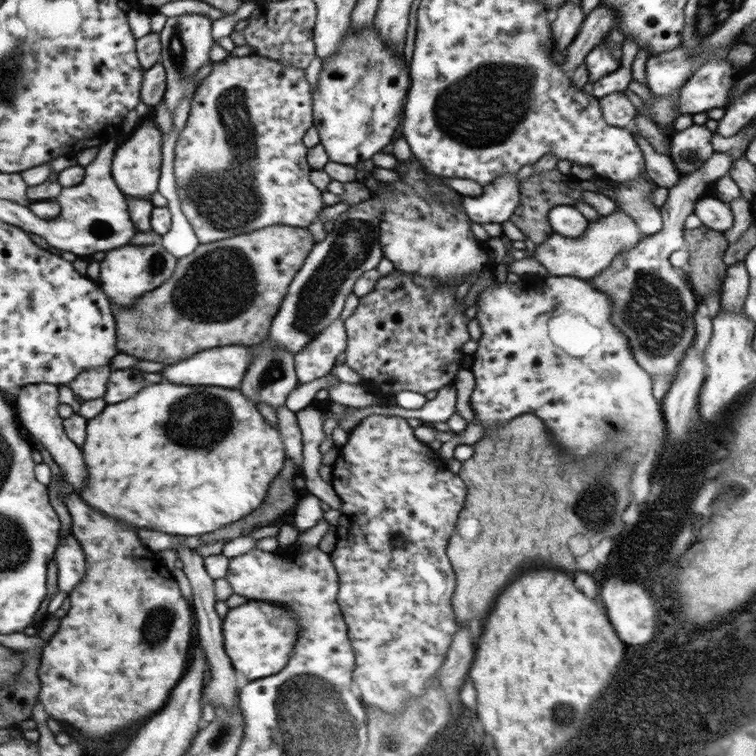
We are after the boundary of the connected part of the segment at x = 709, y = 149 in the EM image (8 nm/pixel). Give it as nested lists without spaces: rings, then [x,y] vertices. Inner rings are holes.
[[[692,123],[682,131],[671,135],[670,158],[681,174],[699,170],[713,156],[712,138],[715,134],[706,124]]]

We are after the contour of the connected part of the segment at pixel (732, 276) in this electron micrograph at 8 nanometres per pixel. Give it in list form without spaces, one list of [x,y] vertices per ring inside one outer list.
[[[744,262],[727,266],[727,278],[722,284],[720,306],[726,312],[740,312],[749,290],[749,274]]]

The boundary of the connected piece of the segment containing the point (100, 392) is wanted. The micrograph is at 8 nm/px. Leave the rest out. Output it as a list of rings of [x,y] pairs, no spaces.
[[[108,365],[82,372],[69,386],[78,399],[83,401],[100,400],[106,397],[113,371],[112,365]]]

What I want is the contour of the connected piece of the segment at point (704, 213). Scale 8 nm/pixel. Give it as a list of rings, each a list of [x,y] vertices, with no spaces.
[[[705,195],[698,199],[692,213],[698,216],[704,226],[718,232],[725,233],[734,226],[734,213],[729,203],[724,203],[714,196]]]

